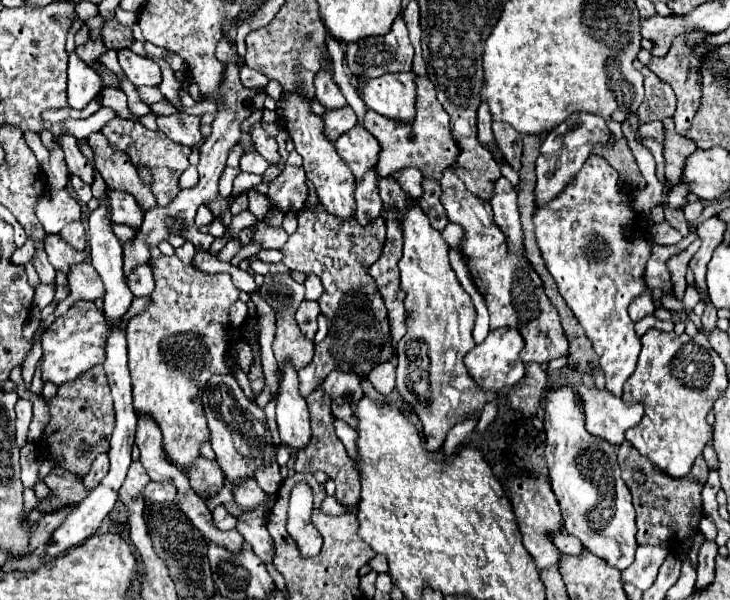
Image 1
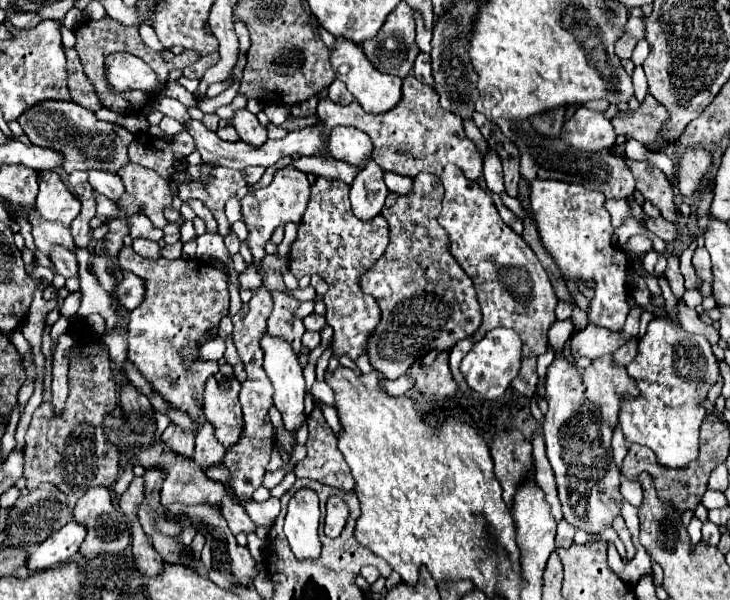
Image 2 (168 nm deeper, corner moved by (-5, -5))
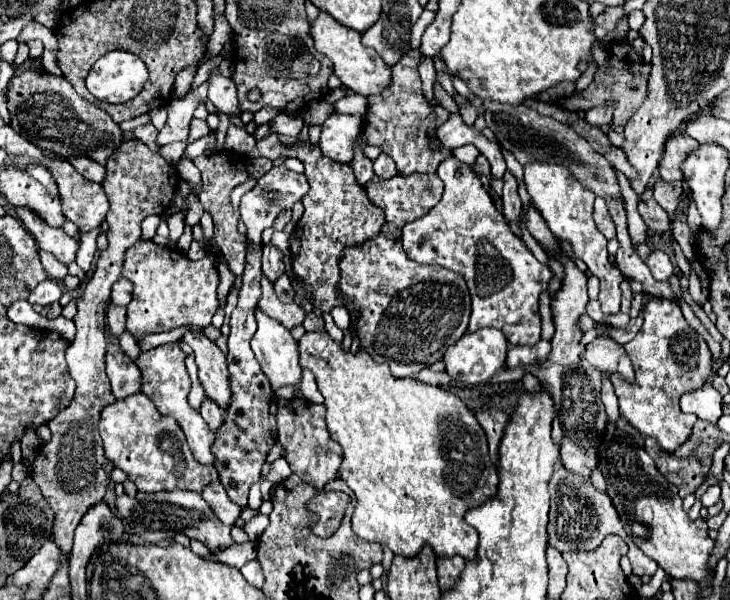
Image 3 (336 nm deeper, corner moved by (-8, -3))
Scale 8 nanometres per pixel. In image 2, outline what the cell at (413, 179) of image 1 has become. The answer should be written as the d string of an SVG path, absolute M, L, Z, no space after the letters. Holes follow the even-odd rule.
M385 173L385 185L389 191L393 193L409 193L409 189L413 189L413 179L411 177L401 177L395 173Z

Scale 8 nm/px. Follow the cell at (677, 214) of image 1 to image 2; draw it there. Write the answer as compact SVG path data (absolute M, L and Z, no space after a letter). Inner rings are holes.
M627 159L627 163L633 169L633 175L635 175L635 181L637 181L637 189L643 193L643 197L647 201L651 201L661 211L661 215L665 219L669 219L671 223L677 223L679 209L675 205L673 185L667 179L667 175L659 167L653 167L649 163L633 161L633 159Z

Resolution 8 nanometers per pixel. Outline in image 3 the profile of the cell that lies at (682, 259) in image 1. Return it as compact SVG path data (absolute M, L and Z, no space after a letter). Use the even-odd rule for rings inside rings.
M652 251L652 253L648 255L648 259L646 259L646 265L650 267L652 277L654 277L656 281L666 281L670 275L676 273L670 257L668 257L664 251Z

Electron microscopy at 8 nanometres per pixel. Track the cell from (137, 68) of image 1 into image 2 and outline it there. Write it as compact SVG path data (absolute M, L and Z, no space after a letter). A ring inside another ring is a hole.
M113 53L105 59L107 81L115 87L115 91L131 91L141 89L153 93L155 97L163 97L167 91L165 81L157 81L157 73L139 57L131 53Z

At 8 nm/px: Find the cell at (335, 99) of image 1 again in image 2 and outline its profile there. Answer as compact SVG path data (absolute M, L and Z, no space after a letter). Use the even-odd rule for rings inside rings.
M409 73L403 79L403 99L389 113L369 115L356 100L343 106L325 97L319 99L317 115L325 123L324 135L329 136L331 129L337 125L351 125L367 133L375 147L373 161L383 171L393 171L409 177L415 177L421 171L441 175L441 169L447 163L455 163L457 167L463 169L467 179L475 181L481 175L481 153L477 151L475 143L465 135L463 119L451 111L445 111L439 105L439 97L433 91L433 87L419 83L413 73Z

